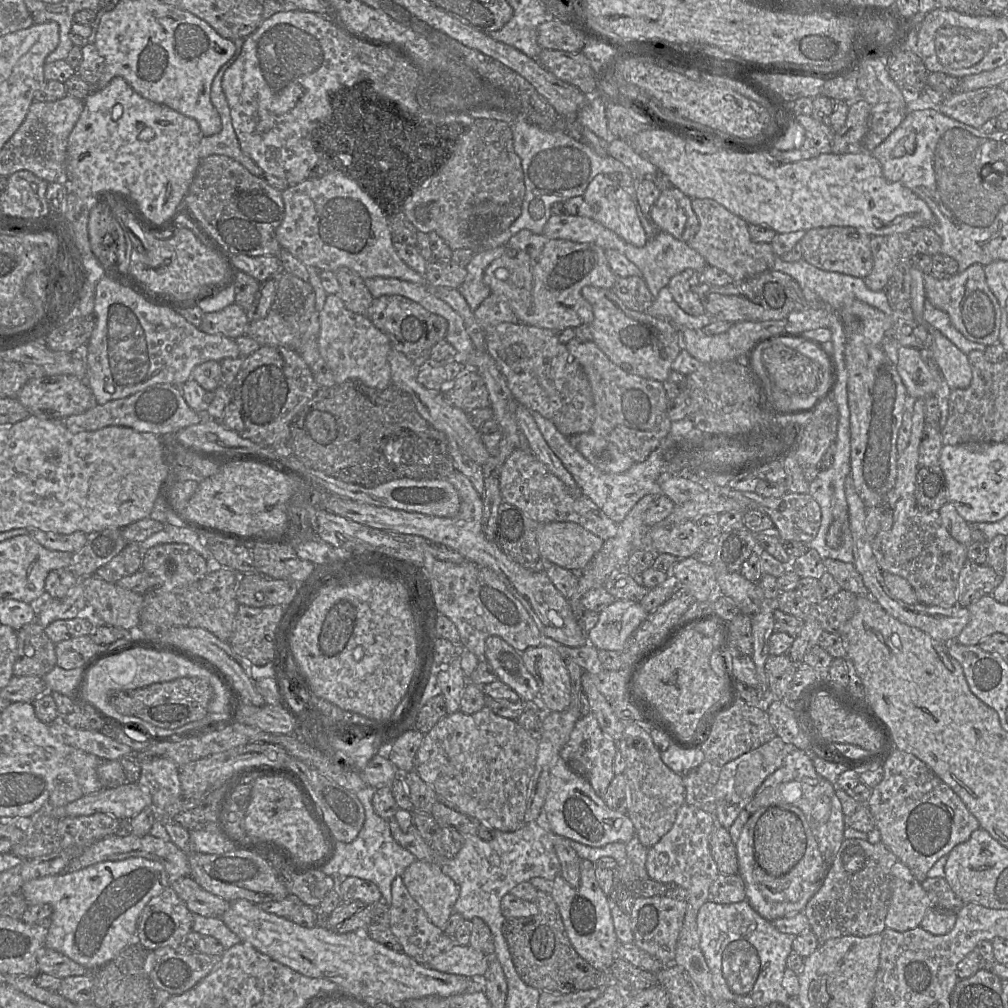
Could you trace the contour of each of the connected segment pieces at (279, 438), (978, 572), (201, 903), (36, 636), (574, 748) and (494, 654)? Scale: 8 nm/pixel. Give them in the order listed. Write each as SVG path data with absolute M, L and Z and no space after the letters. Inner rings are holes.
M261 346L248 357L241 358L242 366L230 388L231 402L240 411L244 429L239 433L254 443L274 446L290 439L290 422L297 412L315 395L320 388L312 372L297 350L281 346Z
M967 559L958 578L957 605L967 607L985 595L991 595L1001 579L988 564L979 565Z
M191 876L172 878L170 887L193 914L204 917L221 918L231 903L202 888Z
M35 621L20 628L17 637L13 675L44 677L56 665L55 643Z
M590 712L580 717L575 723L569 740L560 751L560 757L573 772L586 779L595 793L603 799L615 776L613 765L617 751L617 742L602 731L597 718Z
M489 636L485 641L484 659L492 666L498 679L510 686L524 701L539 699L538 684L526 669L520 654L499 636Z

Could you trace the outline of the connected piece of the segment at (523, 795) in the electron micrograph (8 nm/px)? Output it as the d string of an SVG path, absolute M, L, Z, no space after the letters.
M484 706L473 714L460 710L448 714L424 735L414 758L414 770L436 794L454 804L464 814L502 832L513 832L524 825L529 782L535 770L538 740L515 720L495 714Z

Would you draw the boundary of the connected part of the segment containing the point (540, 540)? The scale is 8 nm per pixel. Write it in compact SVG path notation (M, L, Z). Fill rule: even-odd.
M573 522L540 523L536 539L541 559L571 571L582 570L604 542Z

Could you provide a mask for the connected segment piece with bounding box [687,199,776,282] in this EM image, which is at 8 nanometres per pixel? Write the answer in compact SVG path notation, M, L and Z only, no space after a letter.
M692 199L692 209L699 220L699 230L687 243L703 256L707 265L730 275L735 282L744 281L773 269L776 254L769 243L754 242L747 222L712 199Z

